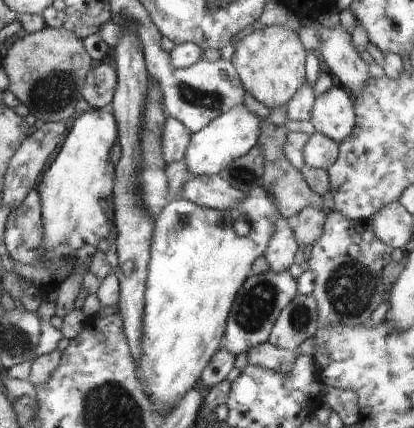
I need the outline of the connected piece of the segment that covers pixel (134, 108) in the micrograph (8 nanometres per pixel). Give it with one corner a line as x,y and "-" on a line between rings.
134,26
124,28
120,41
114,46
114,59
116,59
117,86
110,105
110,110
117,118
118,137
117,142
122,150
122,157
116,165
116,188
113,190
114,203
117,204
117,224
115,228
114,242
116,245
118,268
115,274
118,276
120,295
117,305
125,325
125,335
129,341
129,347
140,375
140,359
144,350
144,327
145,327
145,291
148,285
149,258
152,254
153,230
156,227
158,214
168,205
169,199
169,176
165,170
164,137
165,121
168,116
165,111
164,92
158,82
150,83
150,103
148,103
148,73
142,51
140,51
139,35

